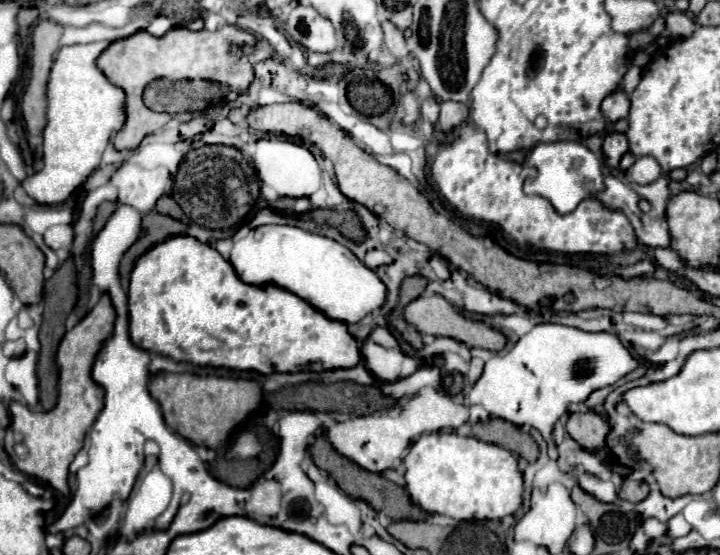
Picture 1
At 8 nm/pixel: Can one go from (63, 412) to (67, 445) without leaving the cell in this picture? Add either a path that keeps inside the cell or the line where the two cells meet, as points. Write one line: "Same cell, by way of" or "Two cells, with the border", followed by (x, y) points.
Same cell, by way of (60, 428)

